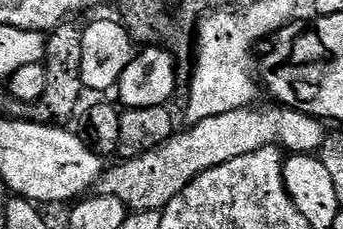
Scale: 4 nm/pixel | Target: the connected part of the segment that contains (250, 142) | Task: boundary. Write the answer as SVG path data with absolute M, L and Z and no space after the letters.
M274 105L275 107L259 106L238 107L229 113L217 113L217 117L205 117L192 122L188 131L180 130L157 149L153 149L144 155L138 155L135 159L123 159L120 162L120 167L111 168L110 166L99 176L98 194L117 197L132 212L162 212L163 208L169 205L169 201L173 201L173 197L183 194L184 189L198 175L214 167L225 165L237 157L245 157L257 149L265 149L276 145L282 145L291 153L315 153L322 148L325 130L323 131L324 124L320 120L313 118L312 115L295 111L291 107L282 105Z

